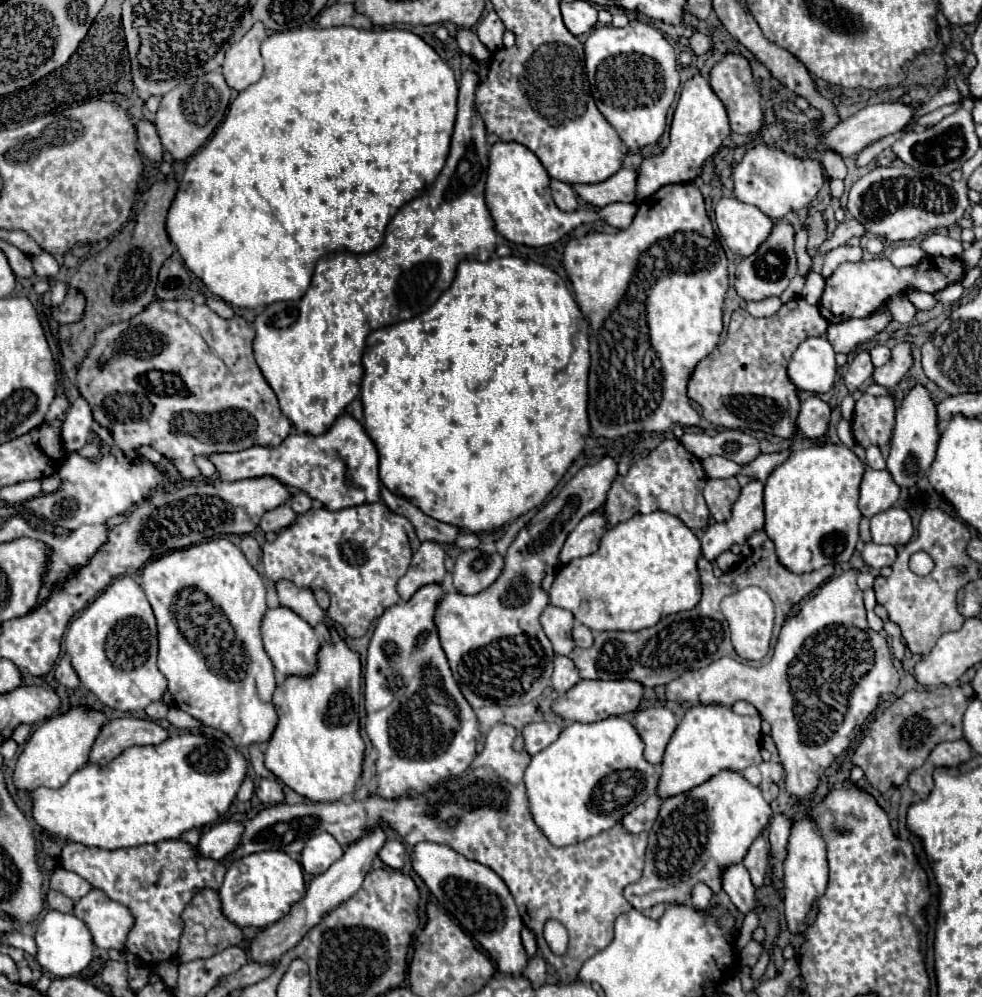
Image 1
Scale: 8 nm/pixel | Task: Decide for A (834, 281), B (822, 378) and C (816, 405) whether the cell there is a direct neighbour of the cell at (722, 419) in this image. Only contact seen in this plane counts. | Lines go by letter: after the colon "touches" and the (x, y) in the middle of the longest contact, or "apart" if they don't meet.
A: touches (822, 315)
B: touches (790, 358)
C: touches (795, 420)

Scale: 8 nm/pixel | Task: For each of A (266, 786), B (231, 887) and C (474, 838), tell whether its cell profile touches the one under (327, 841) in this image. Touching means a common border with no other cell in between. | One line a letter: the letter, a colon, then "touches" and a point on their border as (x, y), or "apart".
A: apart
B: touches (301, 868)
C: touches (319, 835)

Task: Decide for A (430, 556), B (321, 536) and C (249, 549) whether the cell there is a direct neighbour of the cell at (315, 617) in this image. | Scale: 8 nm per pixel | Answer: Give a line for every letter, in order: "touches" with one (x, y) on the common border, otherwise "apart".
A: apart
B: touches (294, 584)
C: apart

